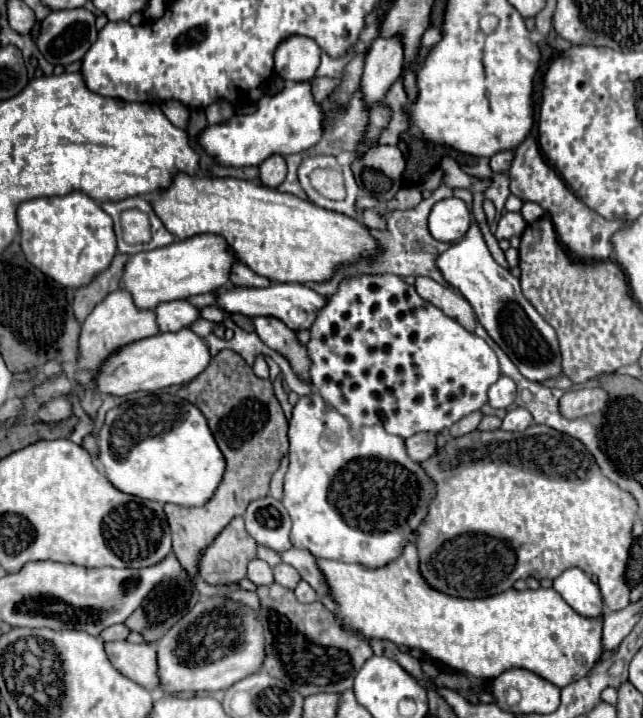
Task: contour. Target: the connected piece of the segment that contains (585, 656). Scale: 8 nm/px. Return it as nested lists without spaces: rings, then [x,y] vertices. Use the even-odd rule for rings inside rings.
[[[413,542],[405,544],[399,558],[381,566],[381,568],[365,568],[361,564],[345,564],[335,560],[315,560],[329,596],[337,602],[337,622],[341,628],[357,634],[361,640],[389,640],[397,646],[417,648],[435,662],[457,670],[465,676],[491,680],[509,668],[525,668],[549,682],[553,686],[563,688],[579,678],[583,678],[597,658],[601,656],[601,622],[603,618],[583,618],[579,616],[553,588],[539,590],[505,590],[497,596],[479,598],[479,600],[463,600],[451,598],[429,588],[417,568],[417,548]]]

